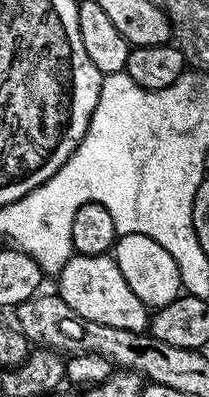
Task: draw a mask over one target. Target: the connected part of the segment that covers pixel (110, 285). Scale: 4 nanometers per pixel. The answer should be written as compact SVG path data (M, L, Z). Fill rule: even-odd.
M71 256L70 262L64 266L61 273L57 274L56 281L58 281L57 296L62 297L64 303L68 303L68 307L72 307L72 311L76 311L76 315L80 315L92 323L104 323L104 327L124 327L124 331L147 332L151 318L148 306L138 298L136 291L132 291L132 287L128 287L128 279L124 279L124 275L118 264L114 262L113 256Z

